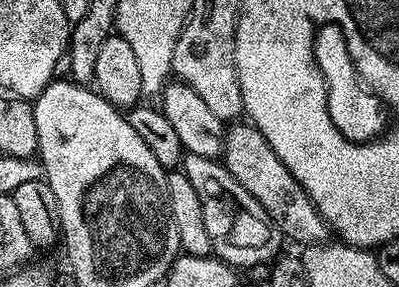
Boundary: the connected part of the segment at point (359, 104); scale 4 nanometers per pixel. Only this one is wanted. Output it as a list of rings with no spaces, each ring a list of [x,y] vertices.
[[[334,23],[322,24],[321,27],[318,28],[318,30],[313,38],[313,52],[315,53],[316,63],[319,65],[320,71],[323,73],[323,77],[326,81],[326,87],[328,89],[328,113],[332,119],[332,123],[336,125],[336,128],[339,129],[339,131],[341,133],[343,133],[345,139],[349,139],[353,142],[366,142],[367,140],[374,138],[382,130],[381,115],[382,115],[382,119],[383,119],[383,113],[381,110],[381,102],[380,102],[380,99],[376,95],[370,93],[362,85],[360,79],[358,79],[357,70],[354,68],[354,63],[351,61],[350,53],[347,52],[346,39],[343,37],[342,30],[339,29],[339,27],[337,25],[335,25]]]

